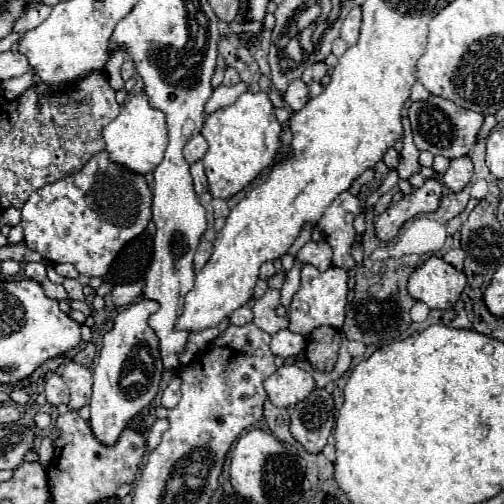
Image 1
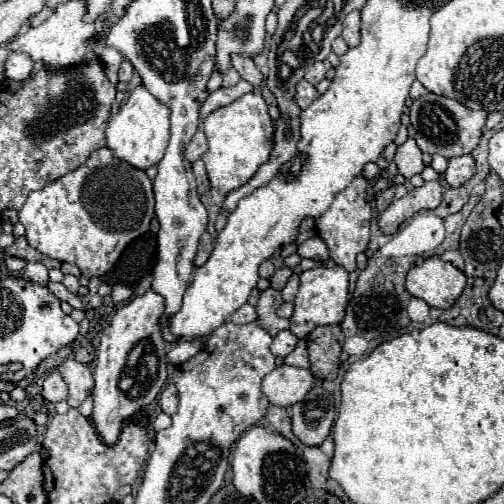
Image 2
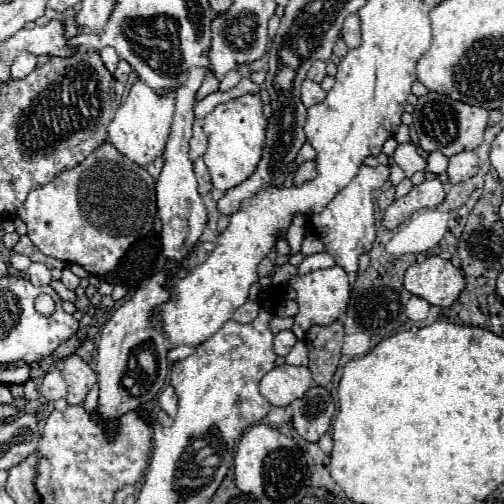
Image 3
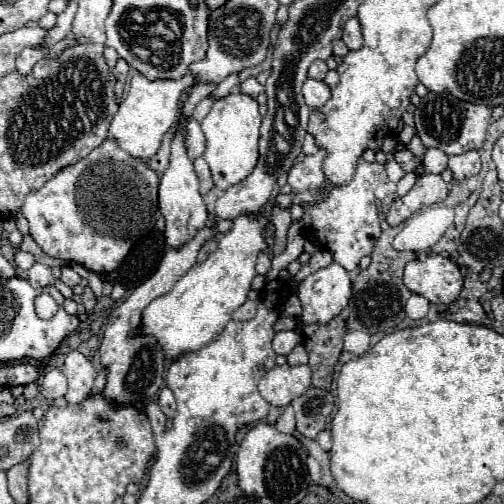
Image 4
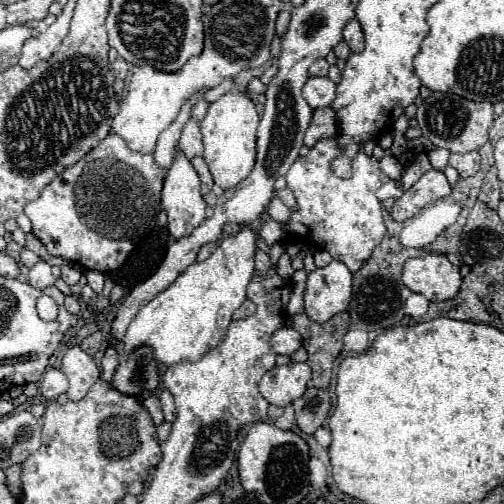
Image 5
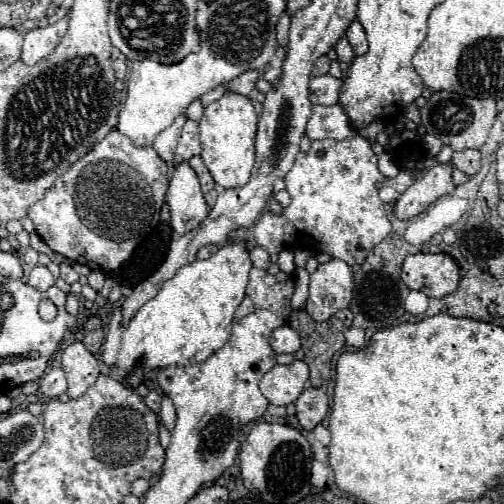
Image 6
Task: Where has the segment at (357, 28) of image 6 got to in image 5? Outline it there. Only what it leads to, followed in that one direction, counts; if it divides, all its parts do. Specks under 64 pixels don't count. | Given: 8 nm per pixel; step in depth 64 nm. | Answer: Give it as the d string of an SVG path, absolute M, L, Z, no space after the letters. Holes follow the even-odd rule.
M350 20L344 28L344 40L352 48L352 52L362 52L364 50L364 32L358 24L358 20Z

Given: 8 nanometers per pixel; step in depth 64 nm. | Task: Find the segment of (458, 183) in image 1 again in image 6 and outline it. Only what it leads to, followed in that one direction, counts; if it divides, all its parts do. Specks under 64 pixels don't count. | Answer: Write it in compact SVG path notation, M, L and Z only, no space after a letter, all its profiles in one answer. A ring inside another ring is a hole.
M462 150L462 152L454 152L452 156L452 164L466 172L468 176L478 174L480 170L480 150Z

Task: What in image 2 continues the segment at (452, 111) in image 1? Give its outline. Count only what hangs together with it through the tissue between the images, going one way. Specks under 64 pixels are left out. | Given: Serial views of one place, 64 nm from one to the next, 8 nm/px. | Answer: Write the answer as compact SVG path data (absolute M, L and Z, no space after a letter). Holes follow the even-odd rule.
M426 94L410 106L410 120L416 130L416 144L426 154L440 154L444 158L470 154L482 136L484 124L486 124L486 112L484 110L470 110L464 104L438 96L438 94Z

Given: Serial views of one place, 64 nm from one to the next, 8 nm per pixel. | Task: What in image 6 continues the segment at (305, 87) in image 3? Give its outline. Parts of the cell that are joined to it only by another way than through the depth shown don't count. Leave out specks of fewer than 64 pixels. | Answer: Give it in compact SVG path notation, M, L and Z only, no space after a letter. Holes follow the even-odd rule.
M324 74L324 76L312 76L310 78L310 100L312 104L336 104L338 102L338 94L342 88L342 80Z

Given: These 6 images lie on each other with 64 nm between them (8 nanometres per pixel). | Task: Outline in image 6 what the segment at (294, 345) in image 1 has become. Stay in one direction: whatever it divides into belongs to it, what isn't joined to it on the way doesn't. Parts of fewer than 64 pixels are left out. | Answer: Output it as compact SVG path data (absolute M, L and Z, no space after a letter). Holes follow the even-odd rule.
M280 326L272 332L270 346L276 354L282 354L282 352L294 354L300 348L300 334L290 326Z

